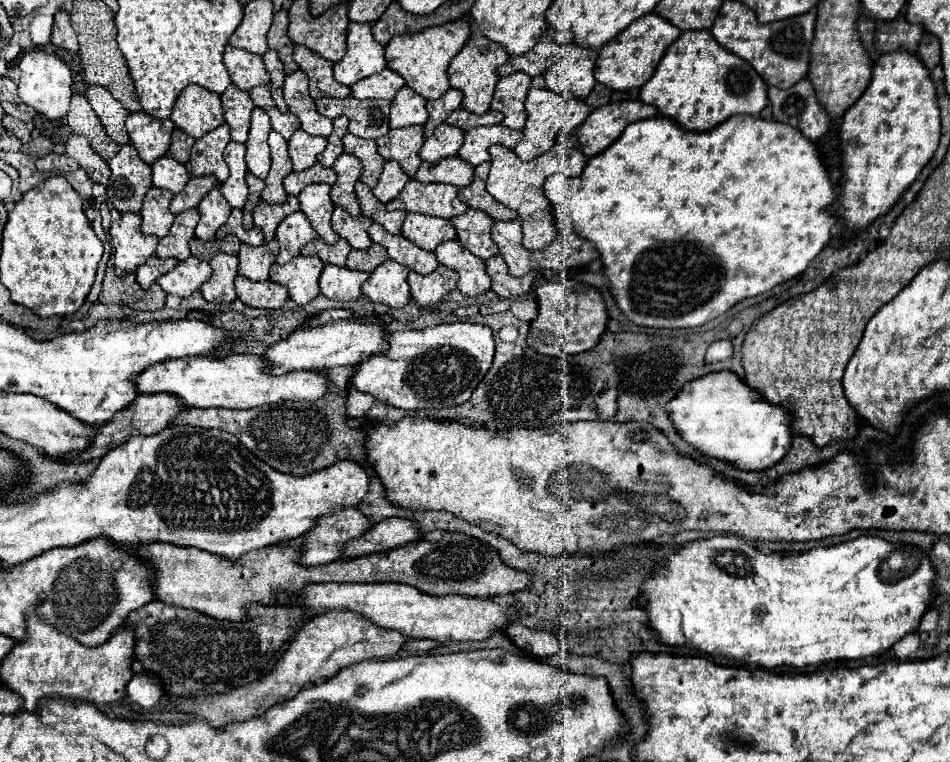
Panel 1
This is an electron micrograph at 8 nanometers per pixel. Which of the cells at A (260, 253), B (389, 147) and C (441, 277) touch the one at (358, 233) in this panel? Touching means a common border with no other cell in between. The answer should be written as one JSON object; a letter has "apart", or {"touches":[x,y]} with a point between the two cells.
{"A":"apart","B":"apart","C":"apart"}

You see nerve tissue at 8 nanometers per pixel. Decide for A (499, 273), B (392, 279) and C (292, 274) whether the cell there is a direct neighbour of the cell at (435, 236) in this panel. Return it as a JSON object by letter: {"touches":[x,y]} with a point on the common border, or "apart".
{"A":"apart","B":"apart","C":"apart"}

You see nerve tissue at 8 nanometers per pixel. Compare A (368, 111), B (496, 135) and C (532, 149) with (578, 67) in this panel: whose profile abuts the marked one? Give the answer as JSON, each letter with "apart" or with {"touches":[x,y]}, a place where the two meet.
{"A":"apart","B":"apart","C":{"touches":[563,94]}}

